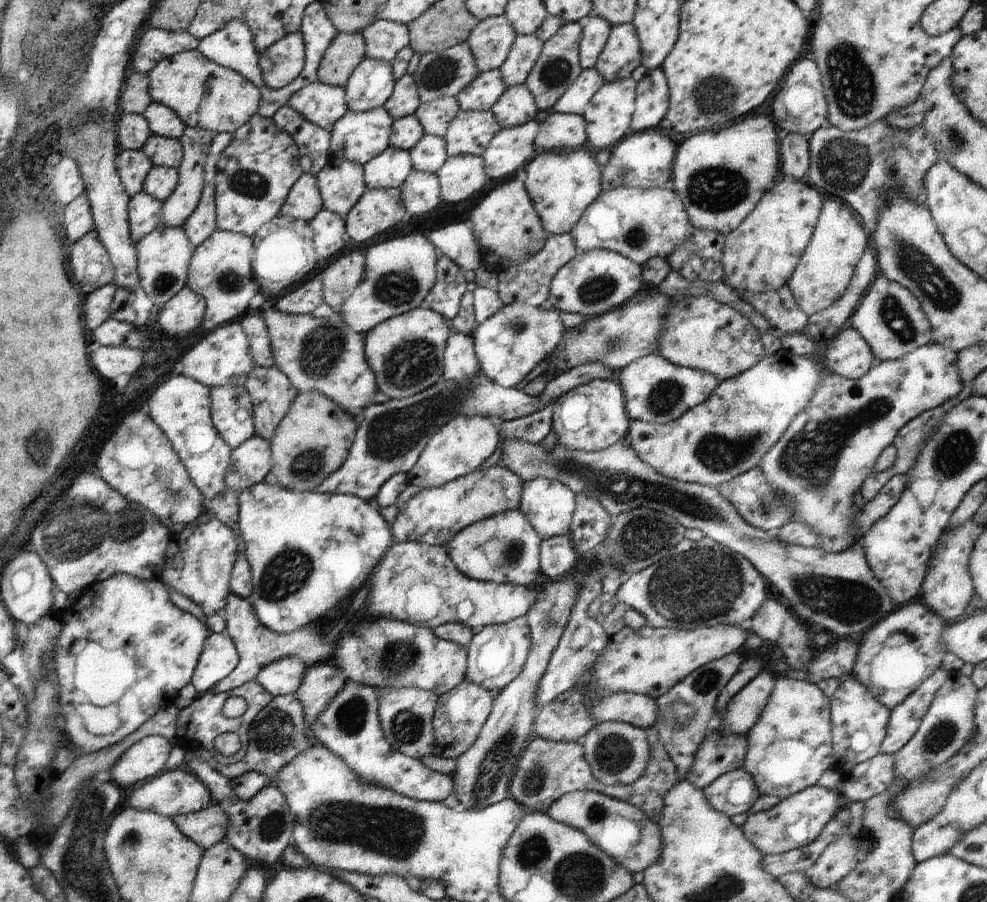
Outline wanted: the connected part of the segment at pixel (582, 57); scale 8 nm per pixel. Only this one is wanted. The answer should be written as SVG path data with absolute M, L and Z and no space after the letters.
M590 16L579 42L579 62L583 69L595 68L599 54L608 40L612 25L601 16Z

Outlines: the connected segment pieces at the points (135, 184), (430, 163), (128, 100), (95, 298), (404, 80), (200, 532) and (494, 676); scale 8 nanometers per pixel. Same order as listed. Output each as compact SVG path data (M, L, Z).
M120 150L115 159L118 178L129 197L143 192L145 179L152 170L152 162L143 150Z
M425 135L409 154L413 169L426 173L438 173L449 158L443 138L433 135Z
M135 71L128 75L130 78L125 80L119 98L120 112L142 115L152 102L148 95L148 76Z
M111 283L99 287L84 298L84 325L94 331L100 324L110 319L111 305L117 288Z
M406 74L395 82L393 94L383 105L392 119L400 119L415 115L421 101L418 97L415 81L412 75Z
M215 517L199 526L188 525L181 533L186 542L178 543L179 534L174 534L172 545L167 549L167 558L160 580L168 588L179 591L203 609L204 615L222 613L226 596L231 593L230 580L241 550L236 532Z
M526 616L511 622L489 625L474 633L467 647L467 672L465 680L477 683L488 691L500 692L510 682L513 682L526 665L530 648L532 647L531 629Z

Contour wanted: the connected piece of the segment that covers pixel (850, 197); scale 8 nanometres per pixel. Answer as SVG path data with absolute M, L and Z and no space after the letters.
M882 119L852 132L827 123L813 132L809 151L810 166L804 181L825 197L835 197L844 202L861 219L869 234L876 230L882 196L888 200L890 194L900 192L916 204L926 206L924 176L940 161L922 124L912 126L910 130L894 130Z

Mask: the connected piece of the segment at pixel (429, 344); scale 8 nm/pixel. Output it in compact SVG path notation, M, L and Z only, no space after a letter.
M422 307L390 318L378 324L365 334L365 356L370 369L376 376L378 389L390 399L404 399L415 396L435 386L443 379L443 355L450 337L450 326L438 312Z

